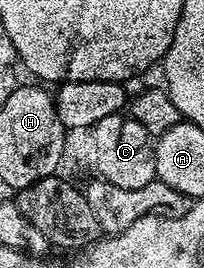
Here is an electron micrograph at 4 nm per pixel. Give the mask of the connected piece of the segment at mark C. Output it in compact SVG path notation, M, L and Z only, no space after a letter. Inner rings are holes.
M124 112L107 115L91 127L75 127L65 134L62 162L82 165L93 172L94 178L115 183L115 187L147 187L157 180L155 151L157 146L153 134L135 118Z

